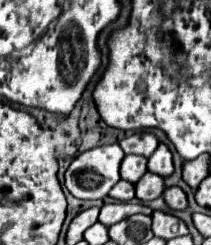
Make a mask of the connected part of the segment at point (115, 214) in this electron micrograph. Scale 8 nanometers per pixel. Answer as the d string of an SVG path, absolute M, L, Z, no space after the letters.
M110 203L110 205L104 205L100 209L100 217L98 221L106 227L112 227L114 223L122 221L122 219L128 219L130 215L134 213L146 213L146 215L152 215L152 209L146 207L146 205L140 205L140 203Z

